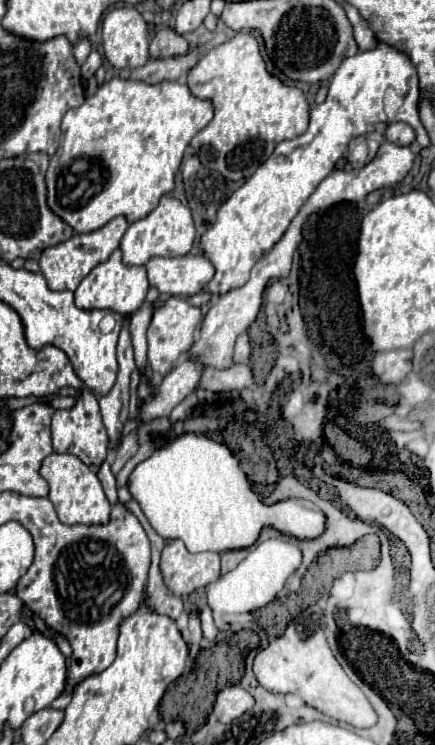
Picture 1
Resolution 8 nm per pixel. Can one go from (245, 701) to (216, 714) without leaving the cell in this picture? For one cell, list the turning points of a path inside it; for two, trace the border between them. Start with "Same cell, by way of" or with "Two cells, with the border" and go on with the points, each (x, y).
Same cell, by way of (231, 712)

